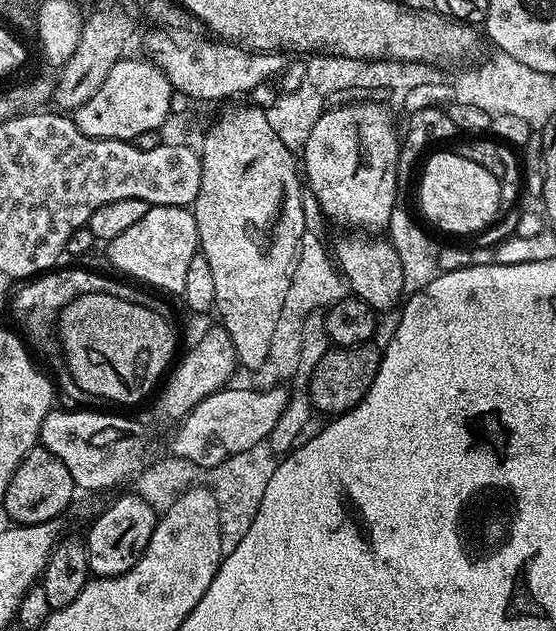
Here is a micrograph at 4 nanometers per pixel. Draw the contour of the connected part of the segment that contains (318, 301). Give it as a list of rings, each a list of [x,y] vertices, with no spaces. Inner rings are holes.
[[[306,230],[301,233],[297,257],[289,275],[289,284],[283,301],[282,316],[278,318],[273,339],[270,340],[271,355],[278,356],[278,368],[286,374],[297,373],[297,362],[302,346],[302,330],[306,318],[312,313],[327,309],[346,294],[345,281],[331,260],[329,251],[327,254],[322,242],[321,236]]]

